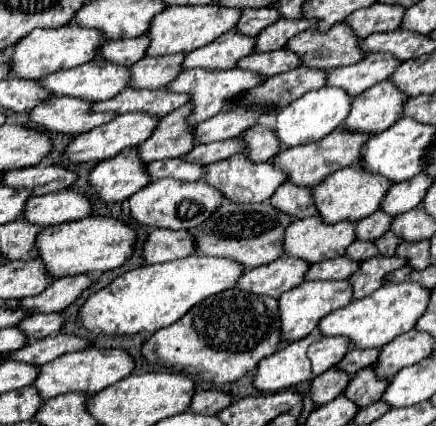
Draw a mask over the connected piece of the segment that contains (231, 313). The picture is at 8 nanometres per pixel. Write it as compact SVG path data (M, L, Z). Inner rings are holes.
M233 288L191 308L179 324L171 324L171 328L149 336L143 344L143 356L151 364L169 370L175 368L175 372L227 384L257 368L259 360L271 356L279 346L279 300Z

